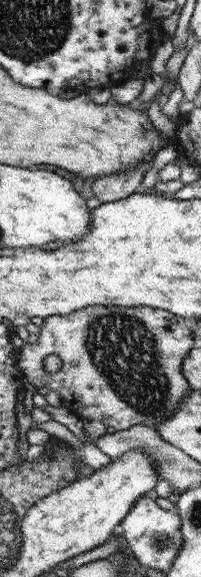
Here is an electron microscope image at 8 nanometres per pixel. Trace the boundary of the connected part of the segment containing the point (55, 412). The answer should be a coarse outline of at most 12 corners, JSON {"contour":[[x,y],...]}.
{"contour":[[45,405],[53,421],[65,427],[83,443],[83,461],[91,469],[113,463],[97,445],[87,441],[83,419],[67,407]]}

